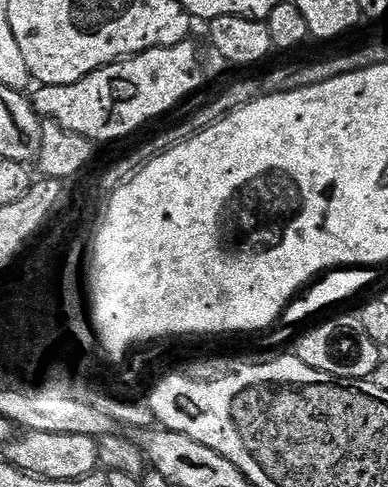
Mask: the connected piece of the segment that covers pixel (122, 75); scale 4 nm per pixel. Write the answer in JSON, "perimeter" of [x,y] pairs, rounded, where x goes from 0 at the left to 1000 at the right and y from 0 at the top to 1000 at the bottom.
{"perimeter":[[[487,80],[441,99],[387,99],[356,115],[340,115],[302,131],[281,131],[250,140],[237,152],[206,160],[206,168],[186,168],[175,177],[124,177],[111,172],[85,183],[82,211],[90,230],[108,246],[139,246],[165,267],[206,275],[219,287],[314,287],[335,279],[363,255],[438,230],[448,214],[490,197],[521,172],[521,123]]]}

